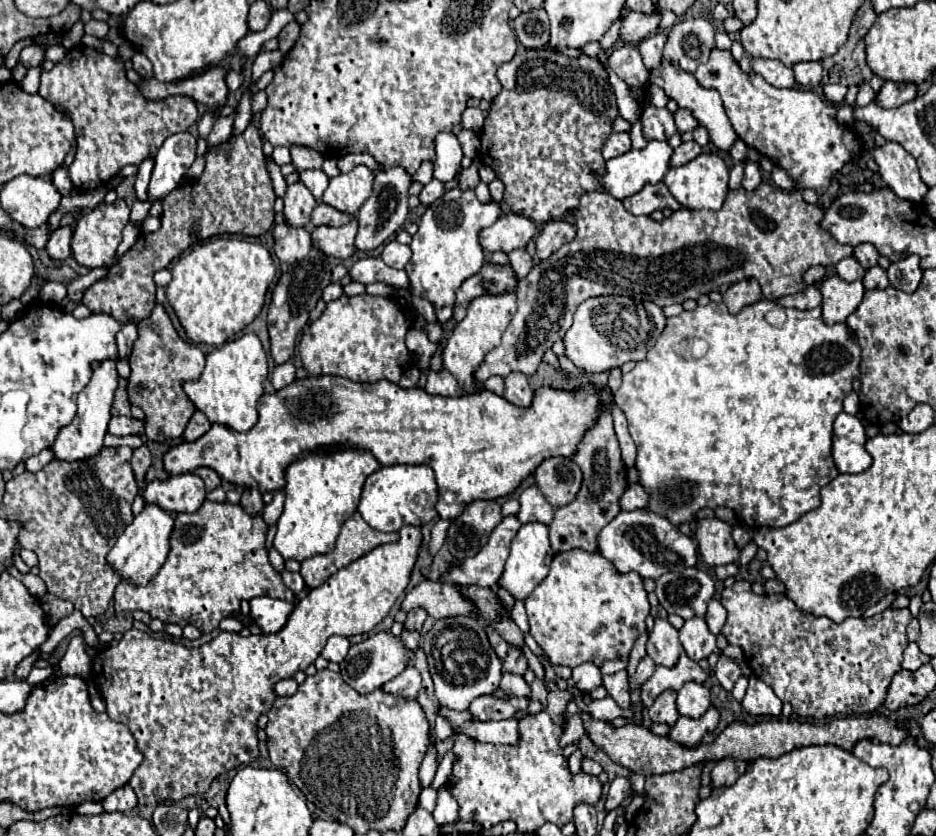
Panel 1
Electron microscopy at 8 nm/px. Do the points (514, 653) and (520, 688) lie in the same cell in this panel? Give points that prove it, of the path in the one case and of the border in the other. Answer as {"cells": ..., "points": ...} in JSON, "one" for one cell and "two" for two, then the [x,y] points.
{"cells":"two","points":[[502,673],[510,672],[511,674],[523,675]]}

